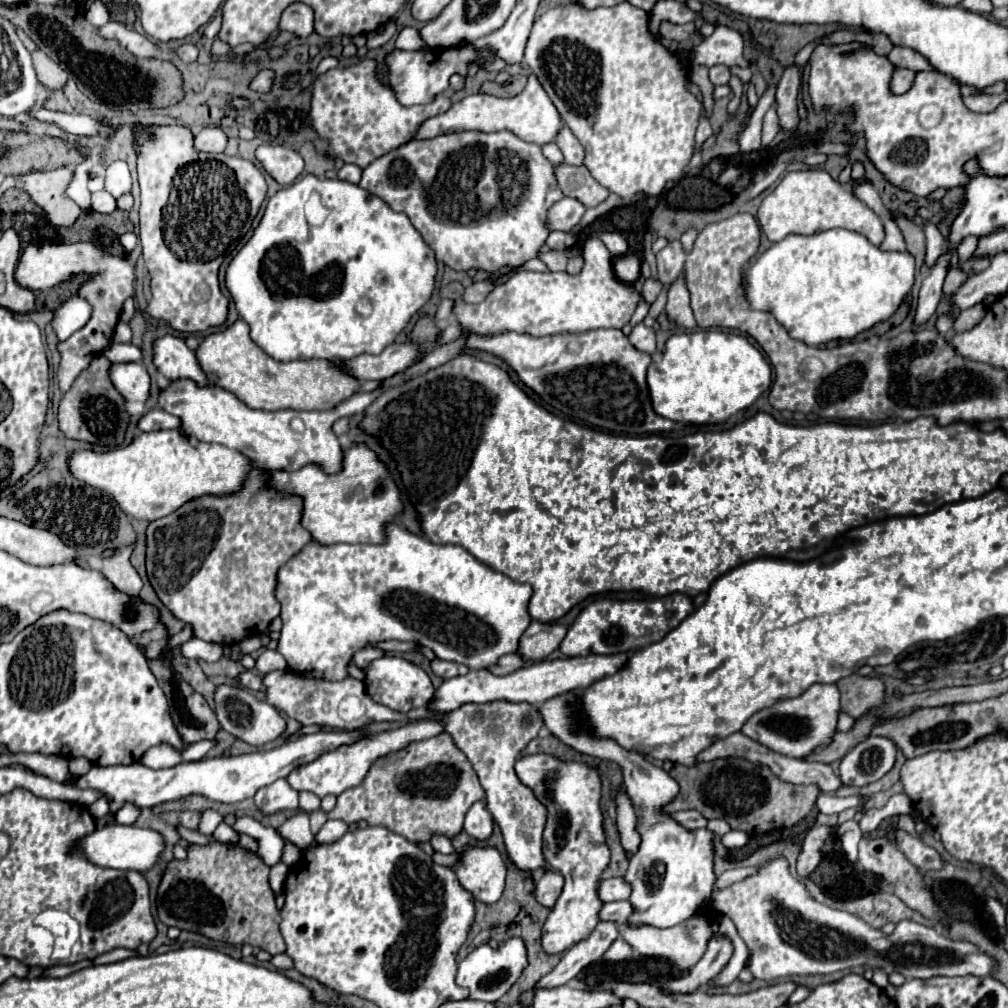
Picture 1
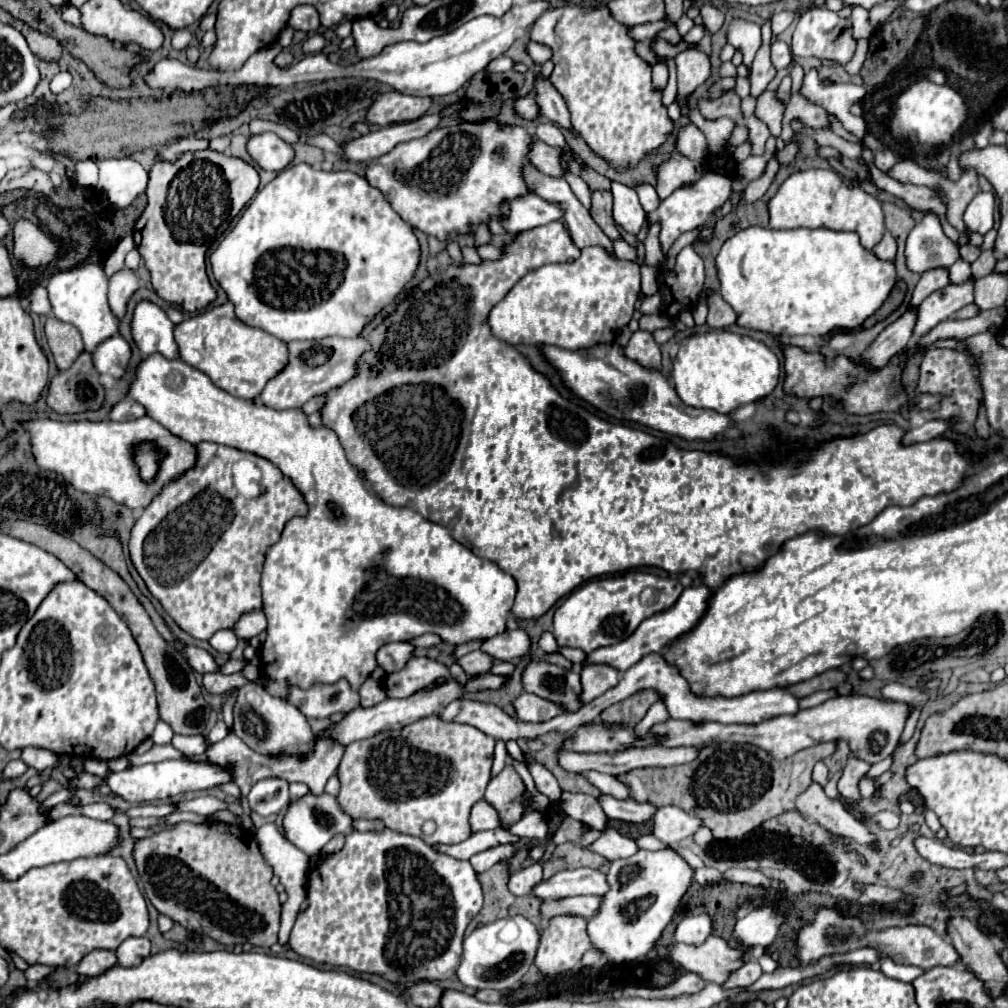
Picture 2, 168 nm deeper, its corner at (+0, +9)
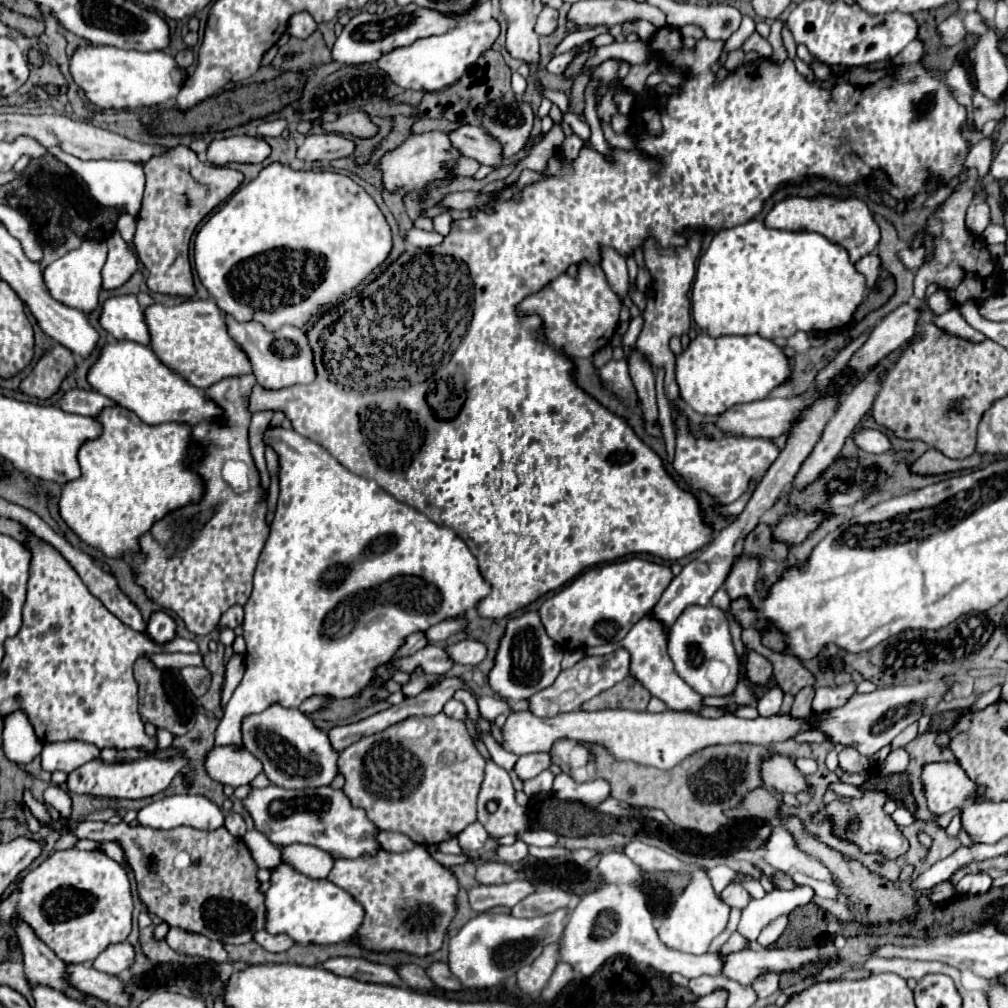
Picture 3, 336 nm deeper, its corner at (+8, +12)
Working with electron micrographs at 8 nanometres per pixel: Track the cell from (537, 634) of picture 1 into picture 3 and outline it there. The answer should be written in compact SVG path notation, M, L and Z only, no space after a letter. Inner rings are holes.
M460 640L456 644L444 646L446 654L452 658L456 664L478 664L486 656L486 646L476 642L476 640Z

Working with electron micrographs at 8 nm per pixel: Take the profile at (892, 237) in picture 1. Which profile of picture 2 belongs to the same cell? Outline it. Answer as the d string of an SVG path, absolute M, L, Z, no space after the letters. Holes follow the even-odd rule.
M884 233L884 237L882 237L882 241L872 249L872 251L876 251L876 255L880 255L880 259L894 259L896 257L896 239L892 237L892 233Z

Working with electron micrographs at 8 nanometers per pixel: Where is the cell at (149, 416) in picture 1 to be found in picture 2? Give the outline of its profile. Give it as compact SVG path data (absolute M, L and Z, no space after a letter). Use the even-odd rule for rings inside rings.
M122 399L112 411L110 411L110 419L112 421L130 421L130 419L138 419L138 417L144 417L146 415L146 409L136 403L134 399Z

